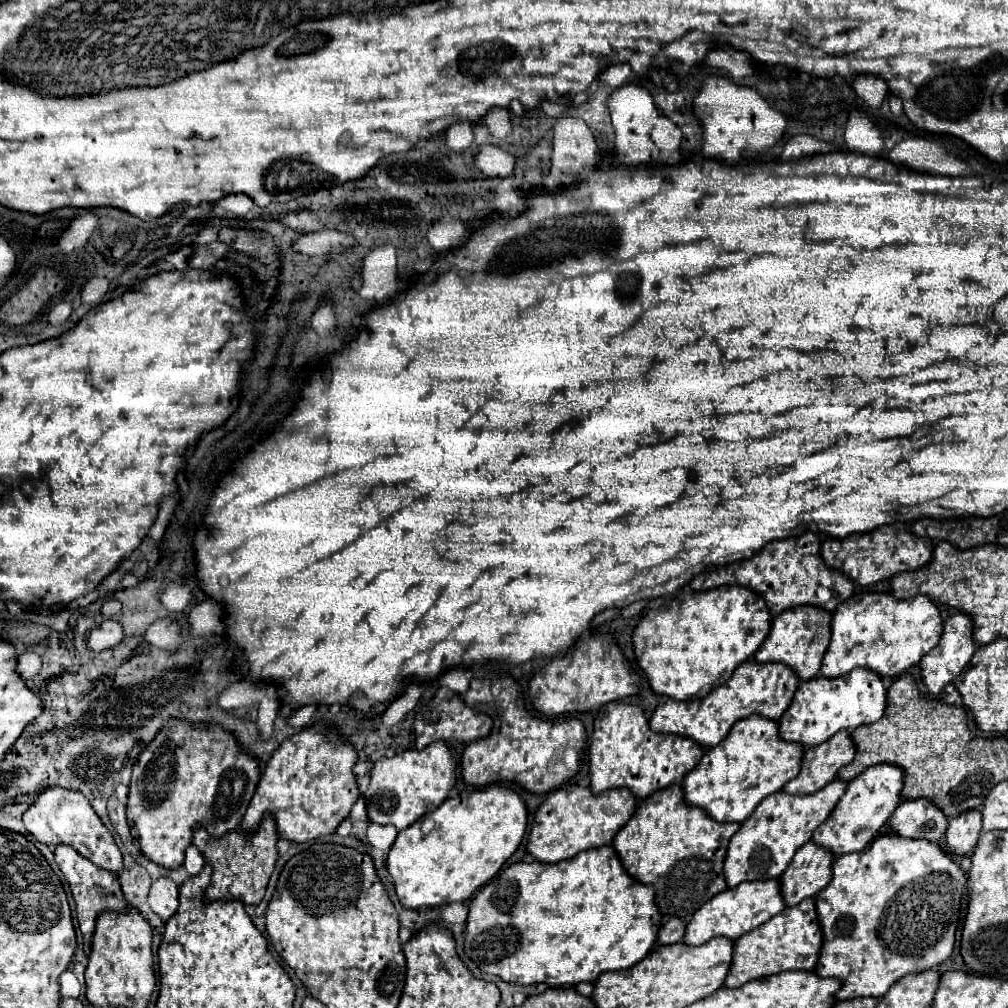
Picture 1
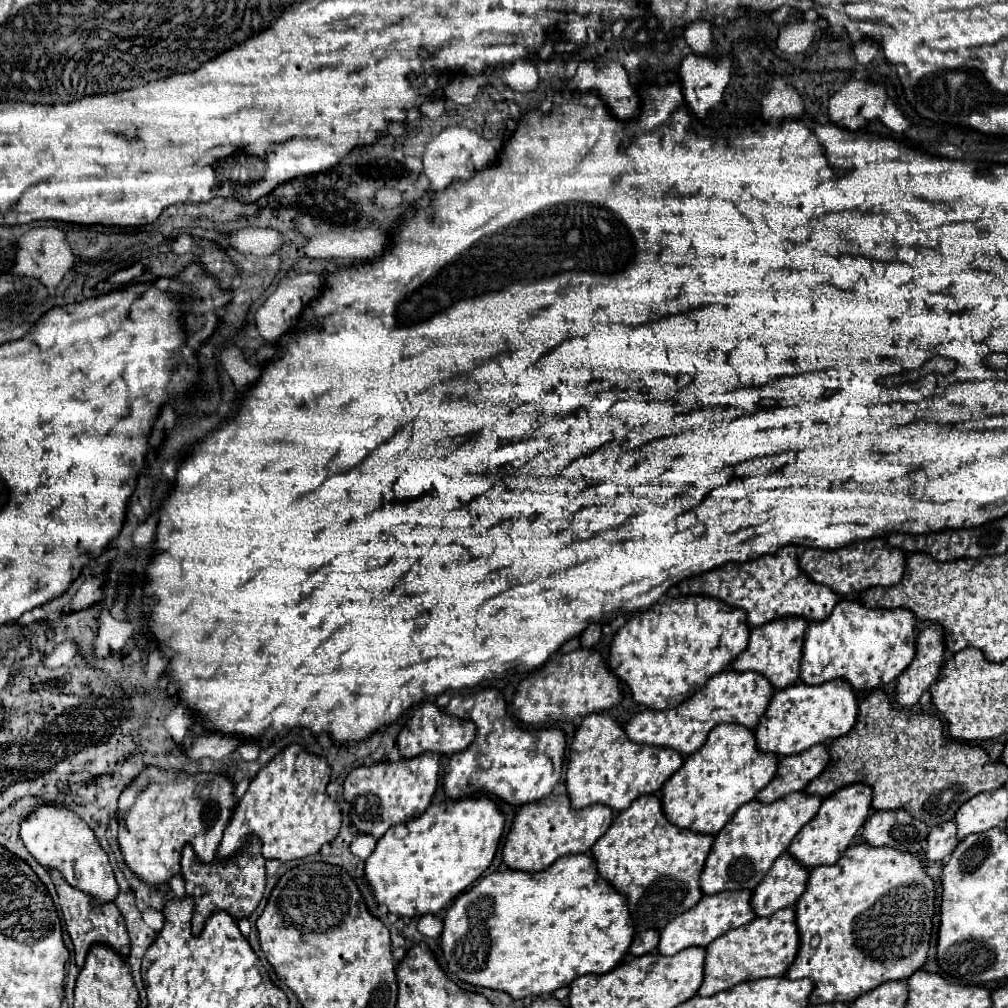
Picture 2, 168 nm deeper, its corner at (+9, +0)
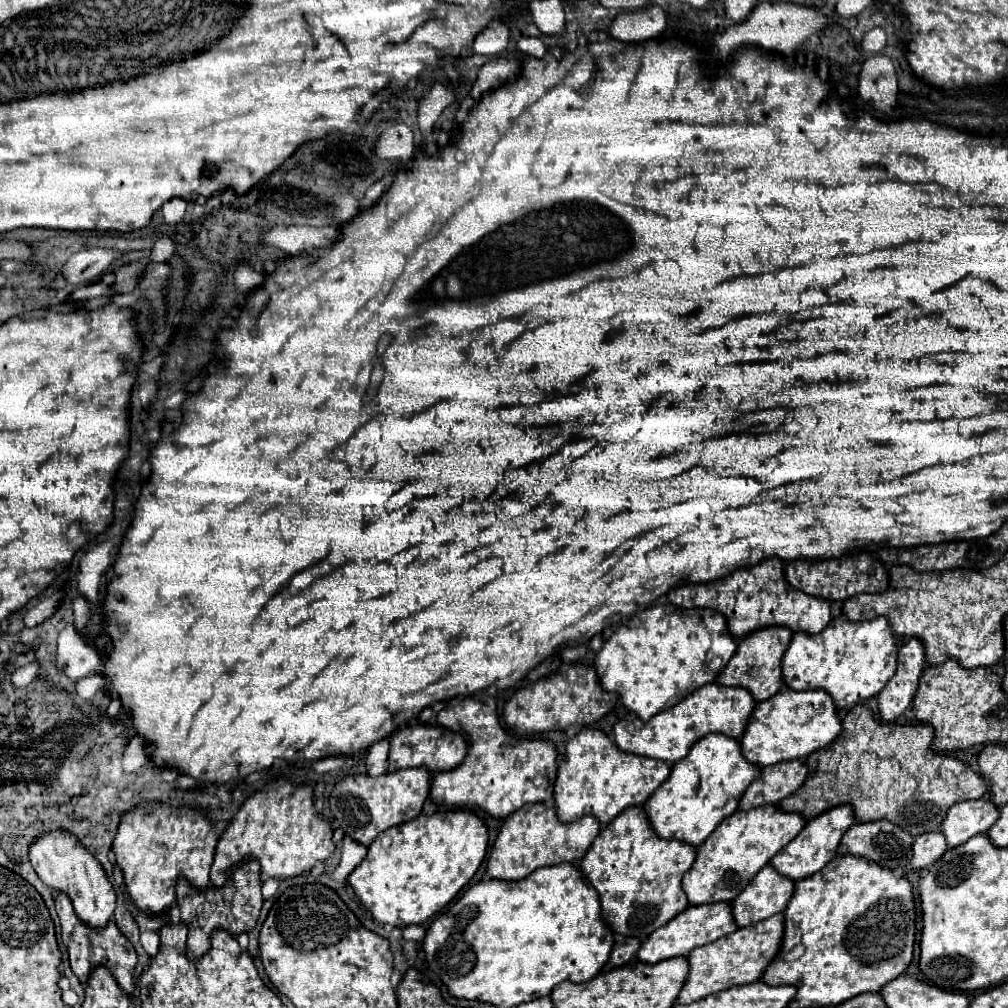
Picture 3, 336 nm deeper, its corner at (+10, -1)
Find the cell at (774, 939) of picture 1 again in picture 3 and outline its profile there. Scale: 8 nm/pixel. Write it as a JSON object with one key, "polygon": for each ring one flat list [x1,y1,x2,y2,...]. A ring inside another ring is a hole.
{"polygon":[[777,913,765,921,741,927,731,935,725,935,709,945,693,949,689,953,691,973,685,981,685,987,679,993,679,1003,695,1003,697,999,723,991,727,987,759,981,783,945,783,933,783,913]]}

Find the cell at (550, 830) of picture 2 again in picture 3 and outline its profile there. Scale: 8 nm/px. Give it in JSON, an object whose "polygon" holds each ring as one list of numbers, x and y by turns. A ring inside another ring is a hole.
{"polygon":[[545,803,523,805,517,813,509,815,499,831,493,851,487,861,487,873,495,879,517,881,525,879,539,867,559,863,579,863,593,839,599,835,599,821,593,815,583,815,573,823,561,823,555,815,555,807]]}

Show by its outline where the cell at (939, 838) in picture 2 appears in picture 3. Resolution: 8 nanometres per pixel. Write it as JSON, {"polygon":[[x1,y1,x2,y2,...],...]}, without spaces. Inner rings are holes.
{"polygon":[[933,831,933,833,923,833,915,839,913,843,913,857,911,857,911,865,915,869,923,869,933,865,939,857,943,857,943,853,947,851,947,841,945,835,941,831]]}

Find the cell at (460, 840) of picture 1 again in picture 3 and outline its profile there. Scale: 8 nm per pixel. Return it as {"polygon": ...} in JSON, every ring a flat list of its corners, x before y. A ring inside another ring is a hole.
{"polygon":[[443,809,443,811,437,811,433,815,419,815,415,817,413,821,407,821,407,823,401,823,401,825,394,826,387,829,383,833,379,834,378,837,369,845,369,851,367,851,367,857,355,867,355,871,349,875,349,885,355,889,355,895,361,899,361,903,365,905,365,909,371,911,373,919,379,921,379,923,391,923,395,927,407,927,407,925,413,925,413,923,425,923,427,919,435,917,443,907,447,907,455,897,457,893,469,883,469,879,477,873,477,869,481,867,483,859,485,859,485,853,487,853,487,845,489,845,489,831,487,831,487,825,481,817,477,817,473,811,463,811,463,809],[390,837,392,842,389,846,382,845,382,838]]}

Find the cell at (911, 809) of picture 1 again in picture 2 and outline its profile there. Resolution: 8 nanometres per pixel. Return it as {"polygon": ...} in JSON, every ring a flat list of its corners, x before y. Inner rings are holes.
{"polygon":[[904,810,872,812,862,826,862,840,870,846,888,846,910,854,920,854,926,846,928,826,914,820]]}

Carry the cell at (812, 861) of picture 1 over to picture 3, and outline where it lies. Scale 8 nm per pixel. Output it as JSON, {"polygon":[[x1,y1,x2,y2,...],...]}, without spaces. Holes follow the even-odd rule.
{"polygon":[[765,865,765,869,761,869,761,873,757,873,747,889,733,901,735,923,747,927,785,911,793,891,795,883,789,877,783,877,771,865]]}

